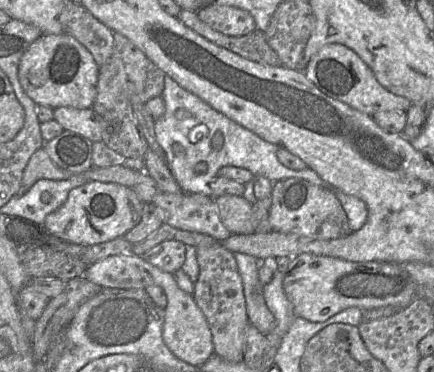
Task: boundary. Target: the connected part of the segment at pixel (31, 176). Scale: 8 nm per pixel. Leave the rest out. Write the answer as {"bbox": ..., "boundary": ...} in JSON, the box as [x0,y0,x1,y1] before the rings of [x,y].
{"bbox":[17,147,72,195],"boundary":[[[42,147],[31,156],[17,194],[24,195],[40,179],[65,180],[72,176],[70,172],[57,167]]]}

